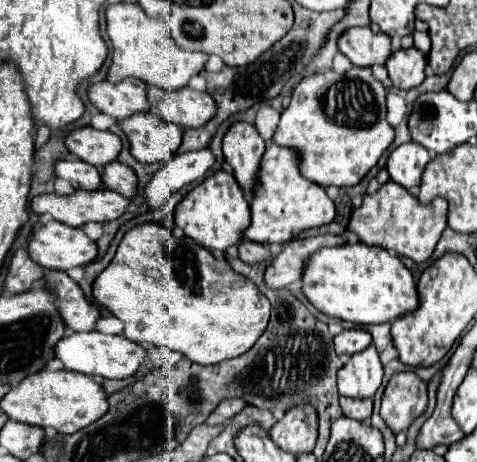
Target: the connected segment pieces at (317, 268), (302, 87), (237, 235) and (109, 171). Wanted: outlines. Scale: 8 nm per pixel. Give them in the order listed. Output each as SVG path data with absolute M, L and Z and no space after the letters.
M363 242L335 246L335 248L321 248L319 252L315 252L305 264L303 294L323 314L335 316L353 324L383 324L383 322L397 320L405 314L411 314L419 308L417 284L411 272L403 266L403 262L395 254L389 254L383 248L365 246Z
M353 66L345 74L329 70L307 76L295 86L291 104L281 112L273 140L301 152L305 178L323 188L355 186L379 162L395 138L395 130L385 118L385 96L387 92L371 68Z
M219 170L177 204L175 224L185 232L187 238L197 242L199 246L207 248L209 252L223 252L225 256L225 252L243 238L243 232L251 224L247 196L231 174Z
M111 162L101 170L105 188L115 190L127 198L133 198L137 194L137 174L133 168L121 164L121 162Z

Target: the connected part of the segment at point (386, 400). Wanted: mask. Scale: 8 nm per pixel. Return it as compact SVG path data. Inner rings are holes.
M413 372L395 374L381 402L381 418L393 434L407 432L409 426L427 410L427 384Z

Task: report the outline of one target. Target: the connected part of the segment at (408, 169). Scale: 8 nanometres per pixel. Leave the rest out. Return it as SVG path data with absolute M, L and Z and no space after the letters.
M407 142L391 152L387 170L393 182L401 184L403 188L413 188L421 184L421 174L429 160L431 154L427 148L421 148L417 142Z

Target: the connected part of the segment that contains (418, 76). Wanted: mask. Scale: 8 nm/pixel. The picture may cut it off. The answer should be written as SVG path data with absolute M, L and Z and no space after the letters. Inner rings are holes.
M399 48L391 54L391 58L385 64L389 78L395 88L411 90L419 86L427 76L427 54L413 48Z

